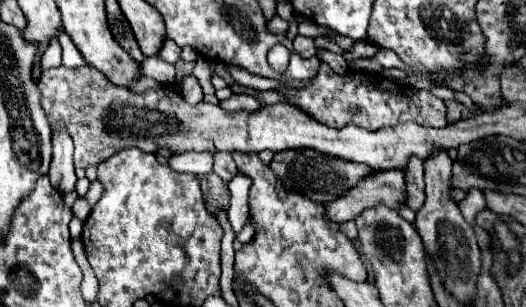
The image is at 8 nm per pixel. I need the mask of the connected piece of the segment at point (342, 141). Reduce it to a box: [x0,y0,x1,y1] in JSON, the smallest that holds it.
[38,65,468,171]

